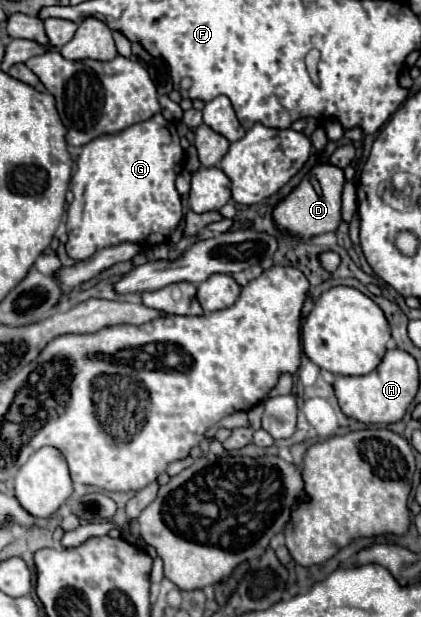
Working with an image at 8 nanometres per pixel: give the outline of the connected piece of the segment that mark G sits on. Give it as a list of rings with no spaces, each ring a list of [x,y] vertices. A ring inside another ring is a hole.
[[[161,113],[151,119],[131,125],[121,133],[103,135],[83,145],[77,157],[77,171],[71,179],[73,201],[67,209],[67,255],[75,261],[89,259],[97,249],[117,245],[123,241],[139,243],[143,247],[153,247],[167,243],[171,231],[179,225],[183,217],[181,197],[175,189],[175,179],[179,173],[179,163],[183,161],[183,149],[179,143],[177,129]]]

